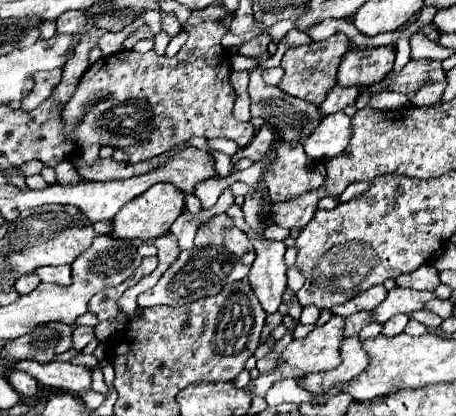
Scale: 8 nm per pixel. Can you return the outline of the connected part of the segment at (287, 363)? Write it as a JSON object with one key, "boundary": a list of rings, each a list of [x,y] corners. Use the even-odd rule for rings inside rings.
{"boundary":[[[332,316],[324,326],[316,326],[306,338],[292,340],[288,344],[288,348],[280,354],[278,368],[274,372],[270,372],[270,374],[262,374],[256,380],[252,380],[252,386],[256,388],[256,394],[264,396],[266,390],[276,380],[282,380],[282,378],[290,378],[290,376],[298,378],[298,374],[302,374],[302,372],[310,374],[310,372],[320,372],[320,370],[336,368],[340,364],[340,346],[342,346],[342,340],[344,340],[344,324],[346,324],[344,316]]]}

